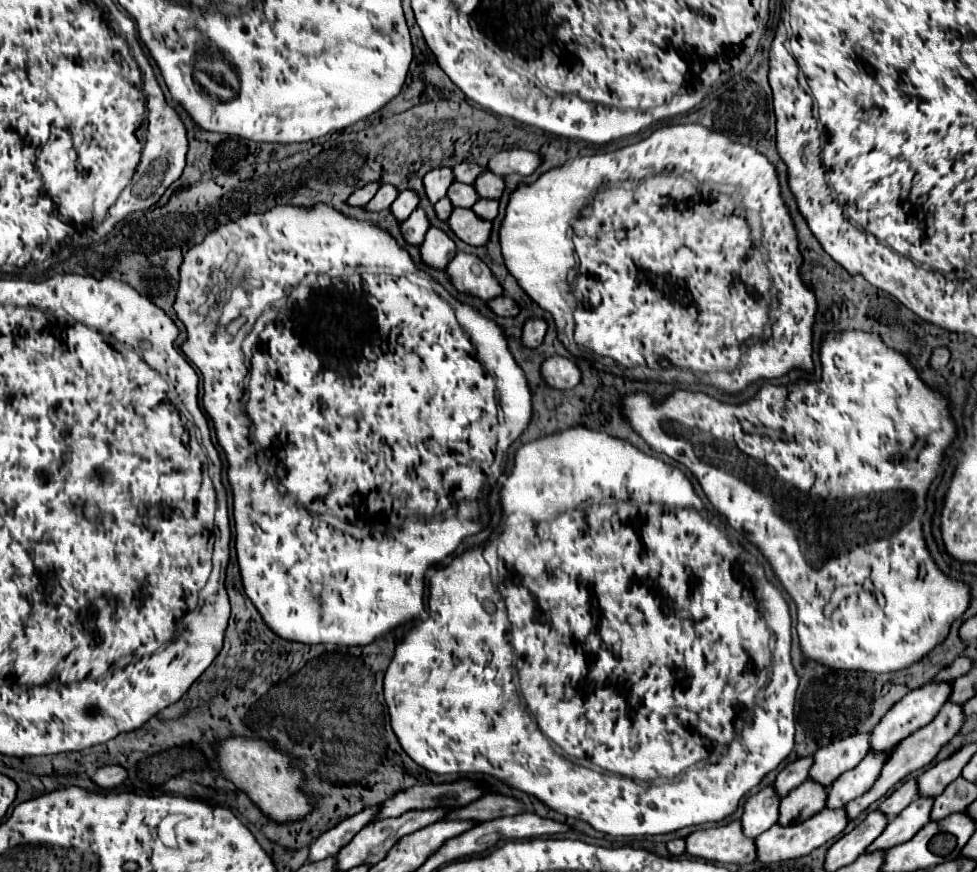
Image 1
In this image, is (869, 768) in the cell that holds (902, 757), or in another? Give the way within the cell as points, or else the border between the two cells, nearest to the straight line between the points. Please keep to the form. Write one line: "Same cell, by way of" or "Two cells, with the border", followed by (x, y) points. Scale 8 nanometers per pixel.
Two cells, with the border (862, 795), (863, 792), (869, 791), (869, 788), (872, 788), (873, 782), (876, 782), (877, 776), (880, 776), (880, 771), (882, 771), (891, 750)

